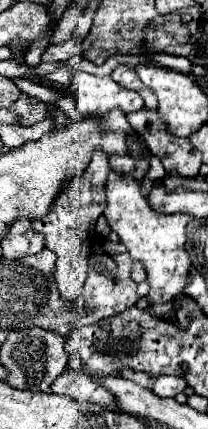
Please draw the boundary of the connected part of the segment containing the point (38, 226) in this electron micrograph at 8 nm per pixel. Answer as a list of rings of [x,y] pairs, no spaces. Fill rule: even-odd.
[[[101,150],[93,154],[93,160],[87,168],[85,174],[79,178],[71,180],[69,186],[61,190],[57,196],[55,204],[51,206],[49,214],[43,216],[41,220],[33,222],[33,230],[41,232],[45,236],[45,246],[57,254],[57,264],[55,264],[55,282],[61,294],[63,302],[75,300],[75,296],[81,292],[85,280],[87,280],[87,254],[89,254],[89,242],[93,238],[93,228],[97,218],[105,210],[105,184],[107,184],[107,174],[109,174],[109,162]]]

